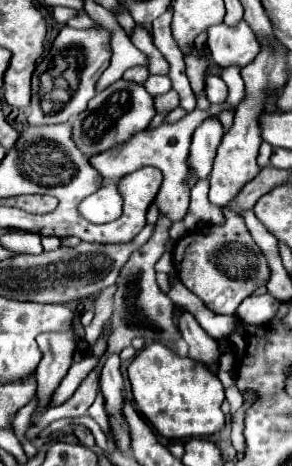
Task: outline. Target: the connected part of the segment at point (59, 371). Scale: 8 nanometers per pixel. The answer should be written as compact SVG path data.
M52 332L52 334L40 334L36 342L44 354L36 370L36 382L38 382L36 410L44 412L50 406L54 390L58 388L58 384L62 382L72 364L76 340L74 334L70 332Z

